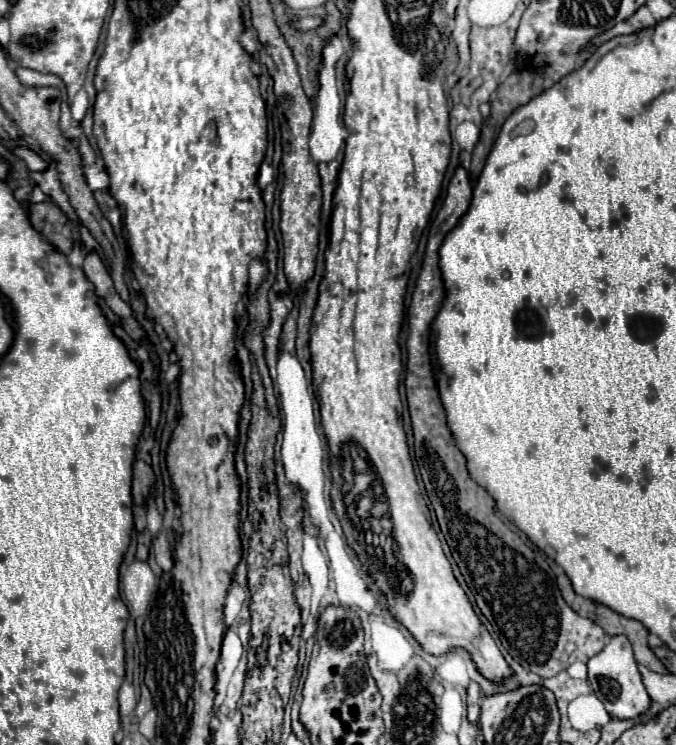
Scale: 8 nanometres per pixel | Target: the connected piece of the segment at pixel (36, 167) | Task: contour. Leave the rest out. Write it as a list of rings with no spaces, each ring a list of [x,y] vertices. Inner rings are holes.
[[[14,146],[12,152],[22,158],[26,162],[26,166],[32,170],[32,172],[44,172],[48,168],[48,162],[44,158],[40,158],[34,150],[30,150],[28,146]]]

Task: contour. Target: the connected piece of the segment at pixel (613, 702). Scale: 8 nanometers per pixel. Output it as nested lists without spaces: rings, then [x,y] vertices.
[[[626,636],[608,638],[604,650],[588,660],[588,684],[612,718],[634,720],[640,714],[646,714],[650,708],[650,696],[642,684],[642,674],[634,660],[632,644]]]

